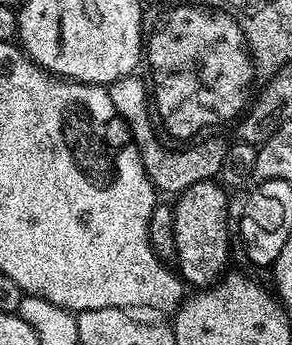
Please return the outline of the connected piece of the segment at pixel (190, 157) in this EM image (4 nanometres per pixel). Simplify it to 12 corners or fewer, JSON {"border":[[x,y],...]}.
{"border":[[146,79],[107,89],[145,171],[162,195],[216,179],[226,143],[168,150],[151,117]]}

